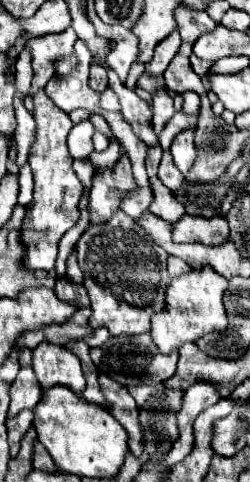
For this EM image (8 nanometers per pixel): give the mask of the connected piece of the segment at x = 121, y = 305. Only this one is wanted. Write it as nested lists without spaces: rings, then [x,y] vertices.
[[[119,209],[107,223],[91,225],[77,241],[77,261],[91,299],[89,325],[93,329],[107,327],[112,337],[134,336],[151,330],[149,319],[161,309],[169,283],[167,253],[129,215]]]

